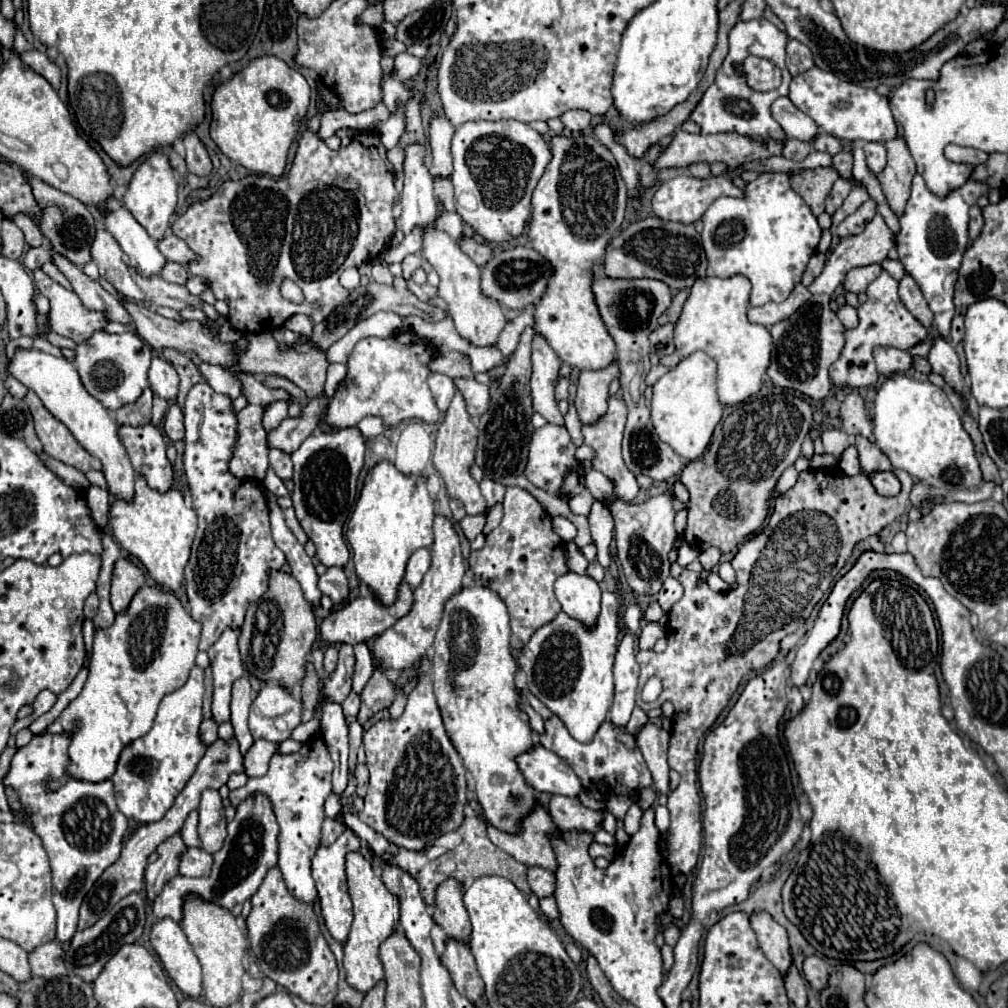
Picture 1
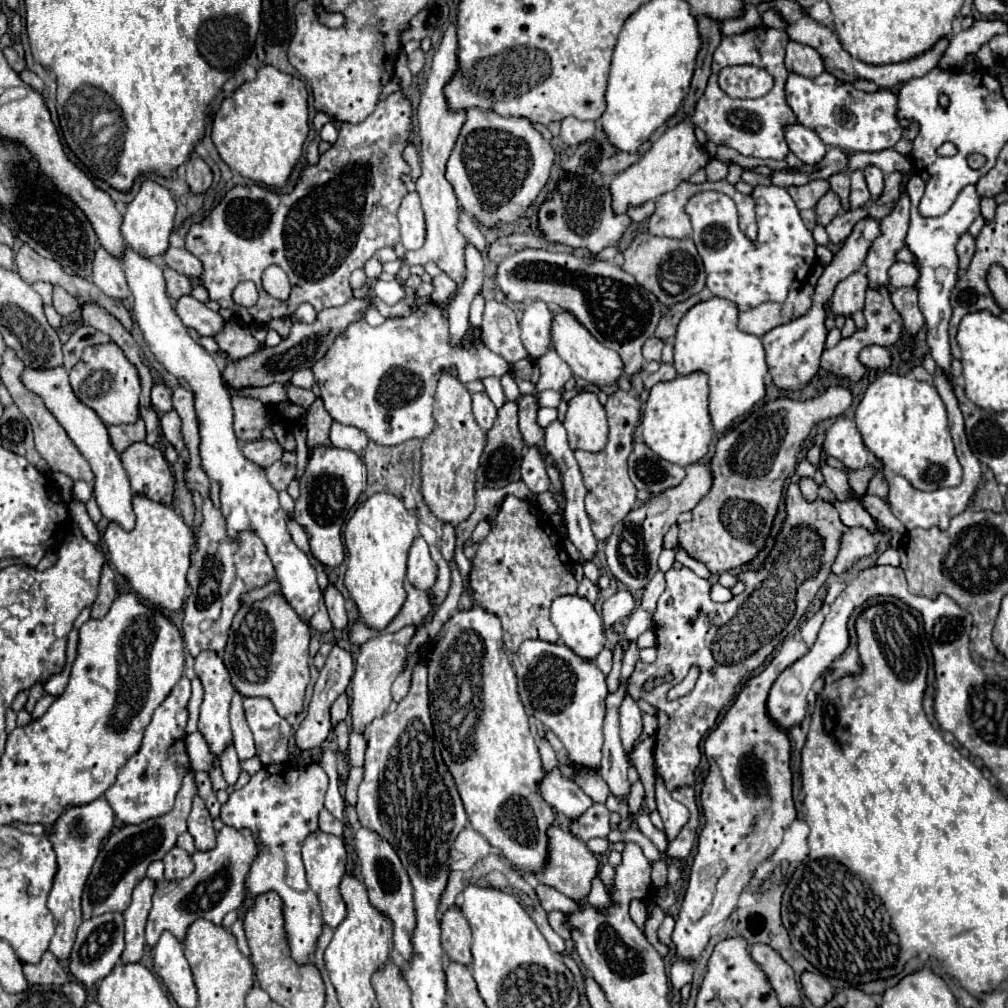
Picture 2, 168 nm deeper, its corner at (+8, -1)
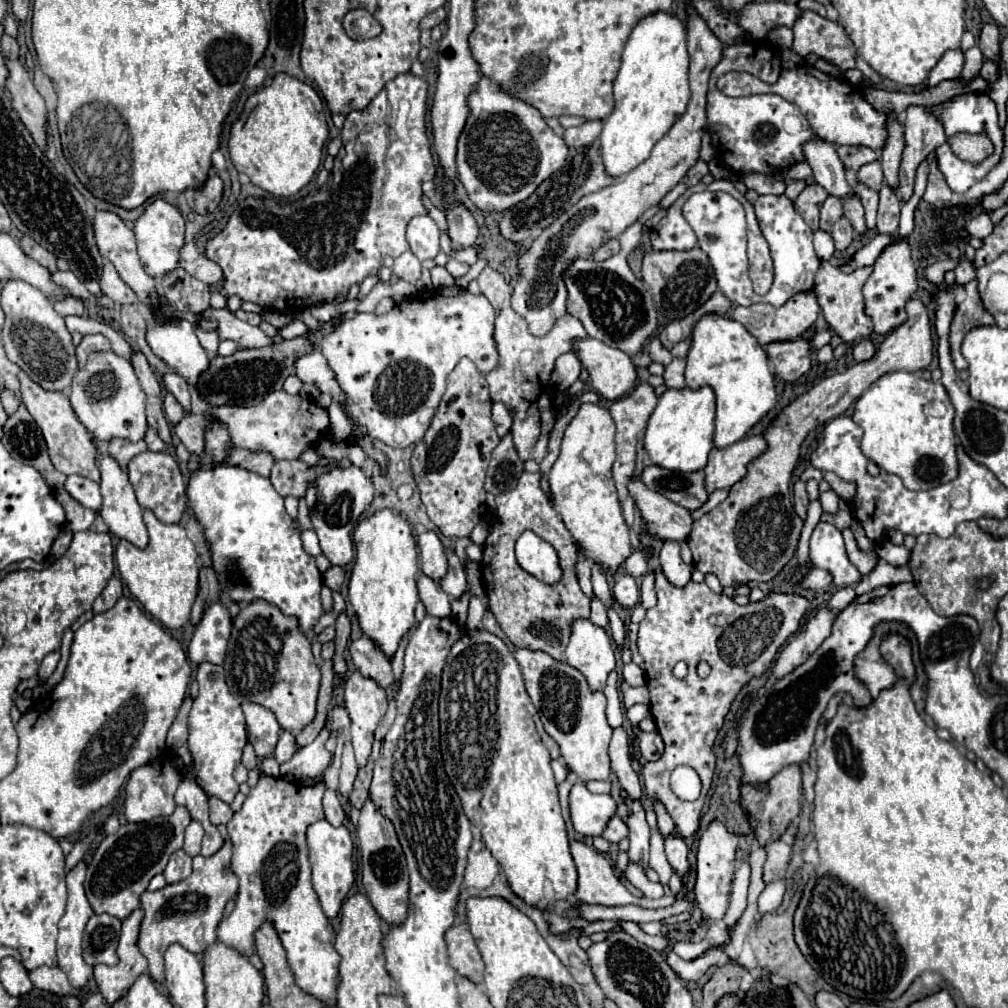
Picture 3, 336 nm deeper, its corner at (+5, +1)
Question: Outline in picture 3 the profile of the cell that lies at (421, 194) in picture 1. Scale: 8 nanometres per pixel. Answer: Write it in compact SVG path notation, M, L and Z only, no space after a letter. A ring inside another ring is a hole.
M418 216L412 218L408 224L408 244L412 248L412 254L418 260L434 260L440 252L440 240L438 240L438 228L430 216Z

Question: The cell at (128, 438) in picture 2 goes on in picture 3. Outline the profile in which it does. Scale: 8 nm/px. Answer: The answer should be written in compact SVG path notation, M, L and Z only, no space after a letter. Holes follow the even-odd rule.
M114 438L114 440L110 440L108 444L106 444L106 452L122 466L122 468L126 468L128 466L128 462L136 456L136 454L140 454L140 452L144 452L146 450L146 444L144 442L130 442L130 440L122 440L122 438Z

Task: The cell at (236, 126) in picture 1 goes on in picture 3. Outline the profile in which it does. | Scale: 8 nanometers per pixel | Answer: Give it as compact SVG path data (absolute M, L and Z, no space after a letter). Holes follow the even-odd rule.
M276 74L270 86L260 88L248 100L258 100L258 104L246 120L238 120L232 126L228 142L232 164L238 172L244 172L252 184L272 196L294 196L316 174L322 160L322 148L328 140L322 100L312 86L288 74Z

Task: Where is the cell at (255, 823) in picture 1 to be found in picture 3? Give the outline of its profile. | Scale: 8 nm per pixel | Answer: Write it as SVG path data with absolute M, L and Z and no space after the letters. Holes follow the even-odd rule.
M226 842L210 858L196 856L192 862L192 874L186 880L140 896L144 918L140 922L138 948L148 960L146 972L154 982L164 982L164 952L170 944L180 944L192 954L204 954L206 948L216 942L216 926L222 920L224 906L238 892L238 878L232 872L226 872L230 858L232 844Z

